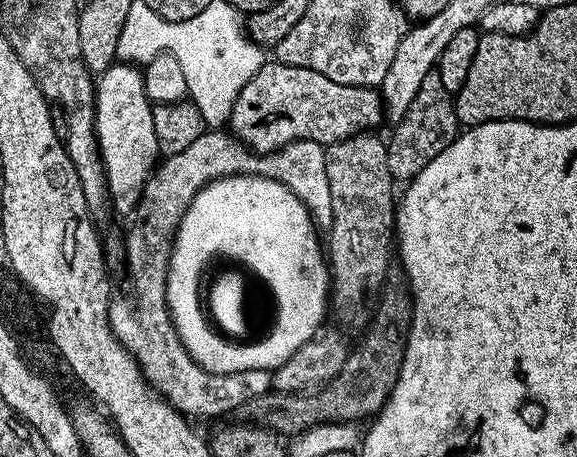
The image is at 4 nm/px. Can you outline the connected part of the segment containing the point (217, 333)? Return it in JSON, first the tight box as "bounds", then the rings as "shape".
{"bounds":[166,175,332,373],"shape":[[[235,175],[232,177],[219,177],[202,188],[201,191],[192,199],[192,203],[186,208],[186,214],[182,217],[182,222],[178,224],[178,231],[174,235],[174,251],[170,254],[170,270],[166,276],[166,305],[170,308],[170,317],[174,321],[176,331],[180,335],[180,339],[184,343],[184,347],[192,355],[192,359],[200,367],[204,367],[209,373],[239,373],[240,371],[252,371],[253,369],[275,370],[288,359],[292,359],[292,355],[296,355],[296,351],[300,351],[300,347],[304,347],[306,343],[311,341],[313,337],[318,336],[323,328],[322,320],[326,317],[326,305],[328,309],[328,298],[332,293],[332,269],[328,264],[327,258],[324,256],[324,245],[318,242],[319,230],[314,224],[314,219],[310,215],[306,204],[297,197],[297,195],[288,188],[287,185],[280,181],[274,180],[273,177],[264,177],[261,175]]]}

